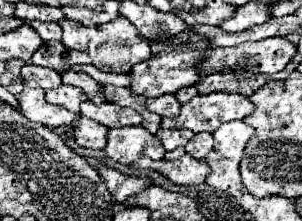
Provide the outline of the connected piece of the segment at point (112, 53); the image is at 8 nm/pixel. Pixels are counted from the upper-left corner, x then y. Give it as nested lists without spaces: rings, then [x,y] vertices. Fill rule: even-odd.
[[[116,17],[110,23],[102,23],[102,25],[94,25],[94,27],[84,27],[82,23],[72,21],[72,19],[62,19],[62,21],[58,21],[58,25],[64,31],[62,43],[68,49],[86,51],[92,57],[94,67],[98,67],[100,71],[128,73],[128,69],[132,69],[132,65],[152,57],[148,41],[144,37],[140,37],[140,33],[136,33],[136,27],[124,17]]]

